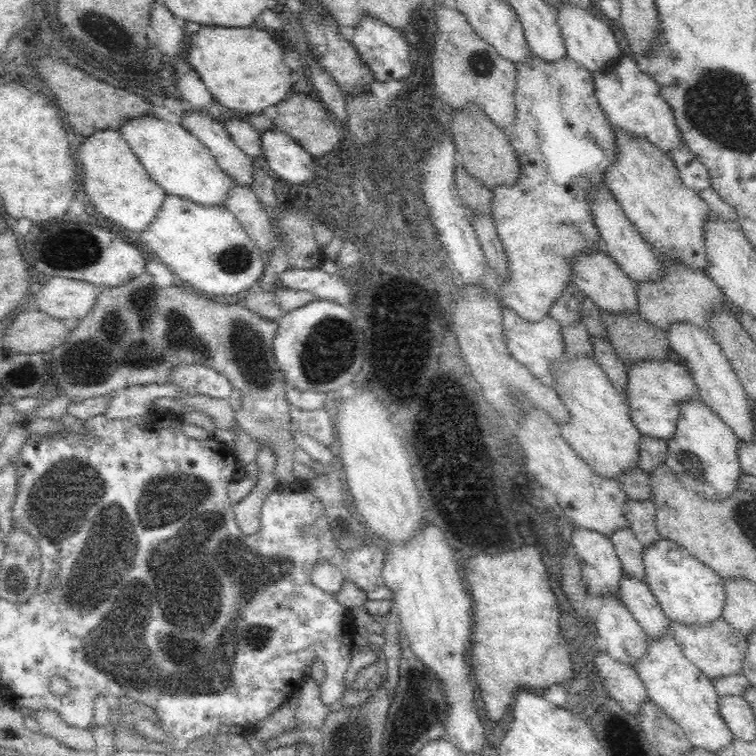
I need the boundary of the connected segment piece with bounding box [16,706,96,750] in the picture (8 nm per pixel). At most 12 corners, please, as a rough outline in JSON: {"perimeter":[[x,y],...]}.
{"perimeter":[[16,706],[34,720],[44,738],[72,750],[96,750],[92,730],[68,726],[56,710]]}

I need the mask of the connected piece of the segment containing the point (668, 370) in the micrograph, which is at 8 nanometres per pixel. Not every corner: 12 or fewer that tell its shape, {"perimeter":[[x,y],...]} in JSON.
{"perimeter":[[682,364],[628,366],[622,396],[642,436],[672,440],[700,388]]}

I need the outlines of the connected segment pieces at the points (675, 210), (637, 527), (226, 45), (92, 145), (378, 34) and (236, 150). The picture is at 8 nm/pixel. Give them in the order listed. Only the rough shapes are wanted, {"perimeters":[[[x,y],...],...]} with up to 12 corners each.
{"perimeters":[[[610,124],[606,186],[672,262],[704,270],[708,202],[656,144]],[[628,500],[624,516],[644,548],[664,538],[654,502]],[[202,26],[188,62],[208,92],[260,116],[292,90],[264,30]],[[118,130],[90,134],[76,160],[98,212],[140,234],[168,192]],[[364,16],[350,34],[380,82],[412,70],[406,38]],[[184,112],[180,124],[218,160],[218,166],[252,190],[252,158],[220,120]]]}

